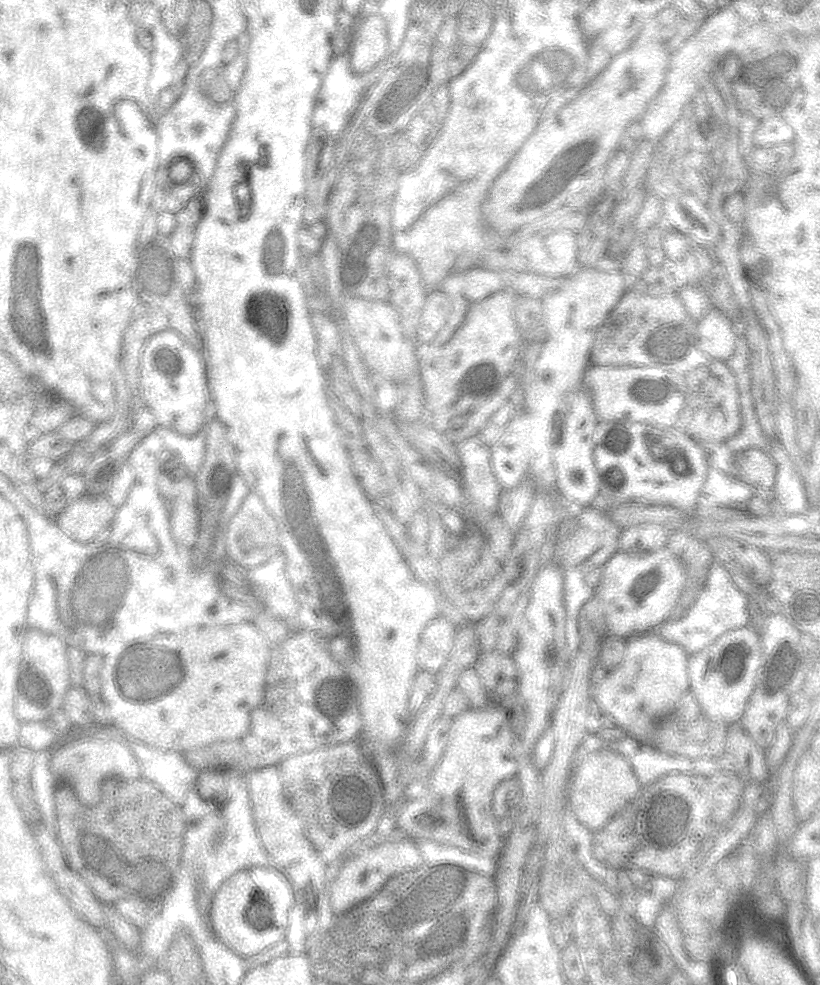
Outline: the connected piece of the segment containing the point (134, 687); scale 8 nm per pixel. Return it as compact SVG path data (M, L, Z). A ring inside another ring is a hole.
M251 622L193 627L139 638L104 656L101 695L109 707L112 725L156 749L183 753L215 742L243 741L252 712L264 700L271 650L265 636Z

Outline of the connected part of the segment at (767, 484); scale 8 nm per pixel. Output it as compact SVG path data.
M758 448L735 453L735 477L753 489L773 489L777 466L770 455Z

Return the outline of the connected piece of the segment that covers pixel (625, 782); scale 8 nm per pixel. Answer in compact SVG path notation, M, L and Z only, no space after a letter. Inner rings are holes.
M599 750L589 754L573 769L569 800L577 820L592 831L602 828L627 802L641 791L631 765L619 754Z

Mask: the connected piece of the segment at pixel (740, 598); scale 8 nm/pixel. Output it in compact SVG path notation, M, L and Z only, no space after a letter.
M715 561L704 591L688 613L681 619L668 620L650 632L657 633L667 642L680 645L691 656L710 646L725 632L748 625L748 598L735 586L728 570Z

